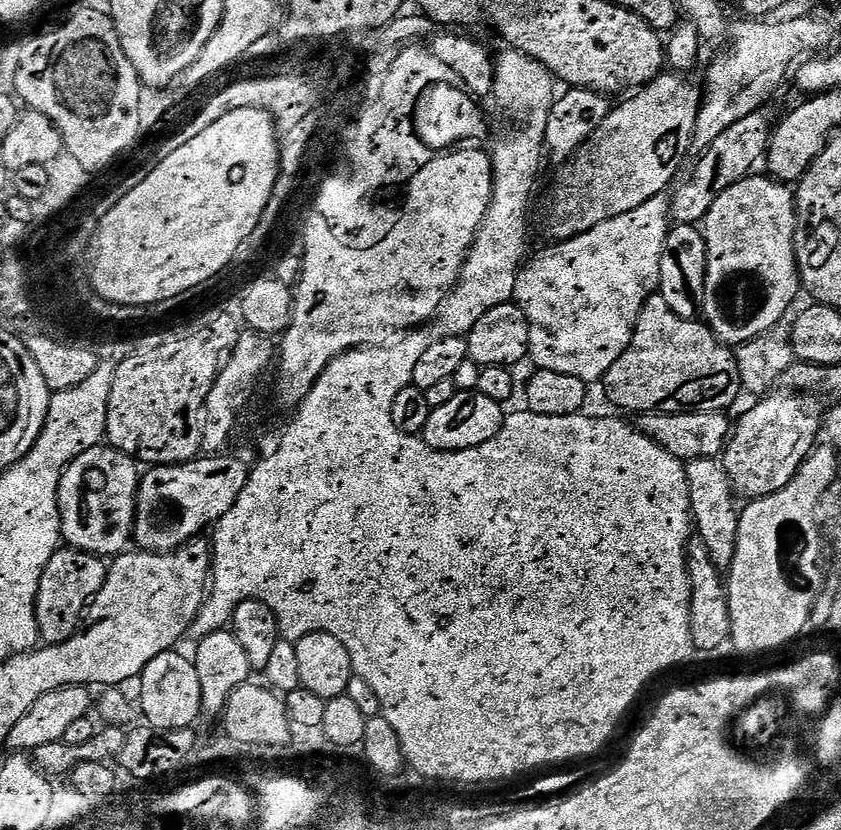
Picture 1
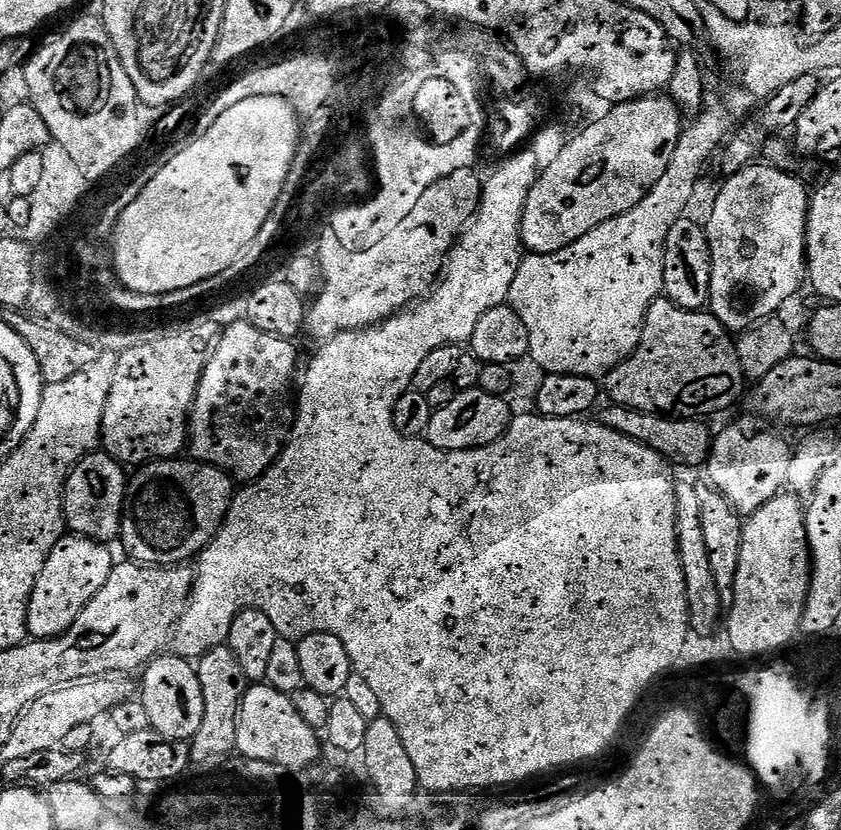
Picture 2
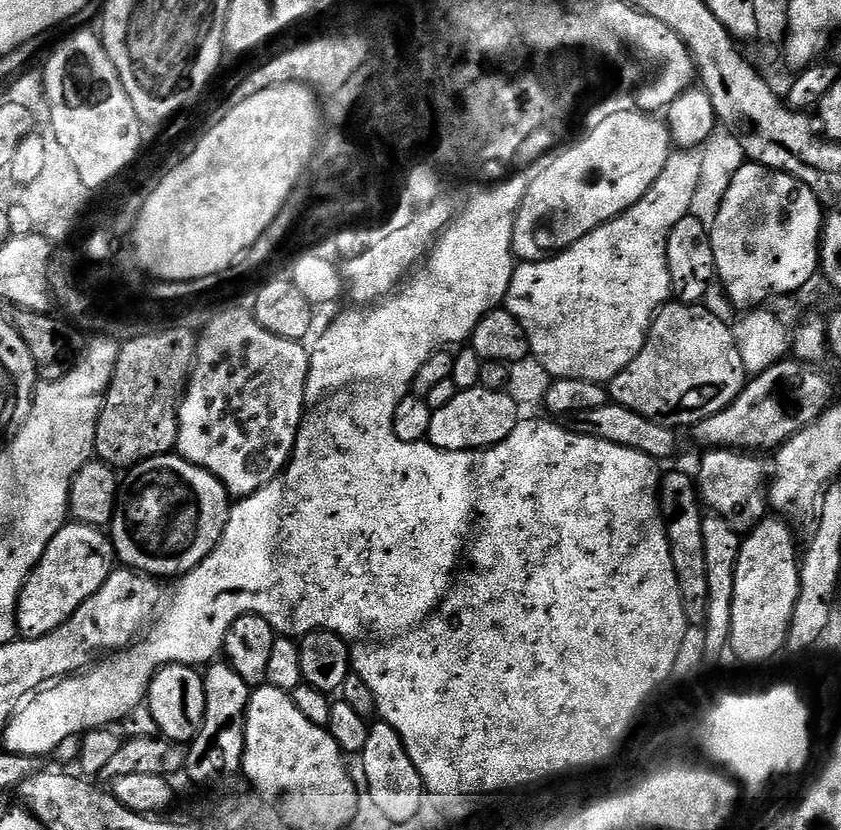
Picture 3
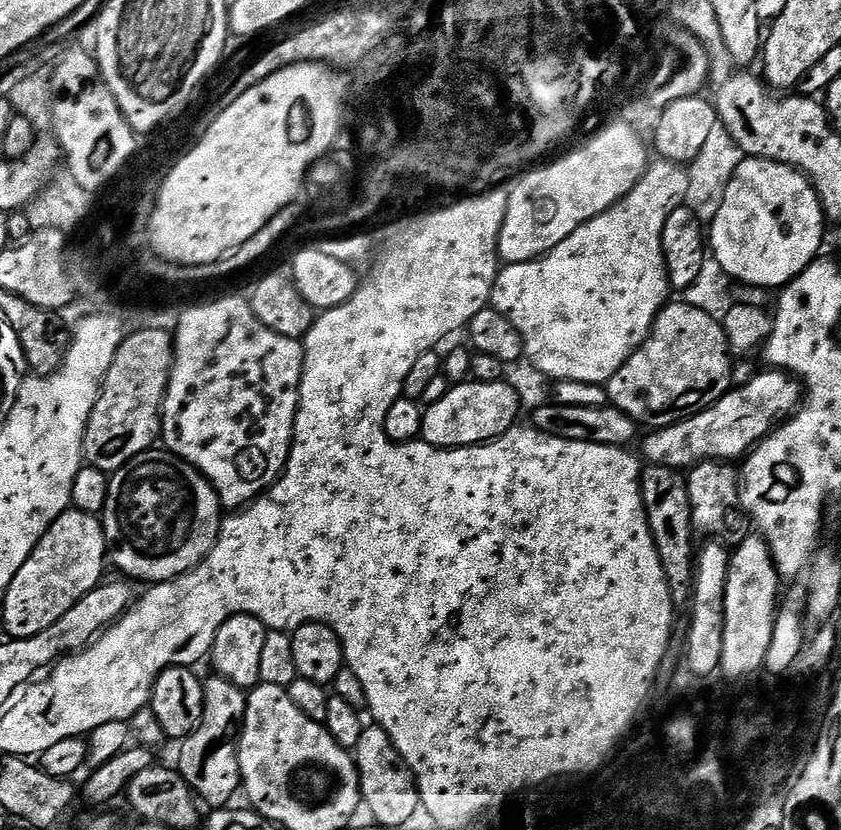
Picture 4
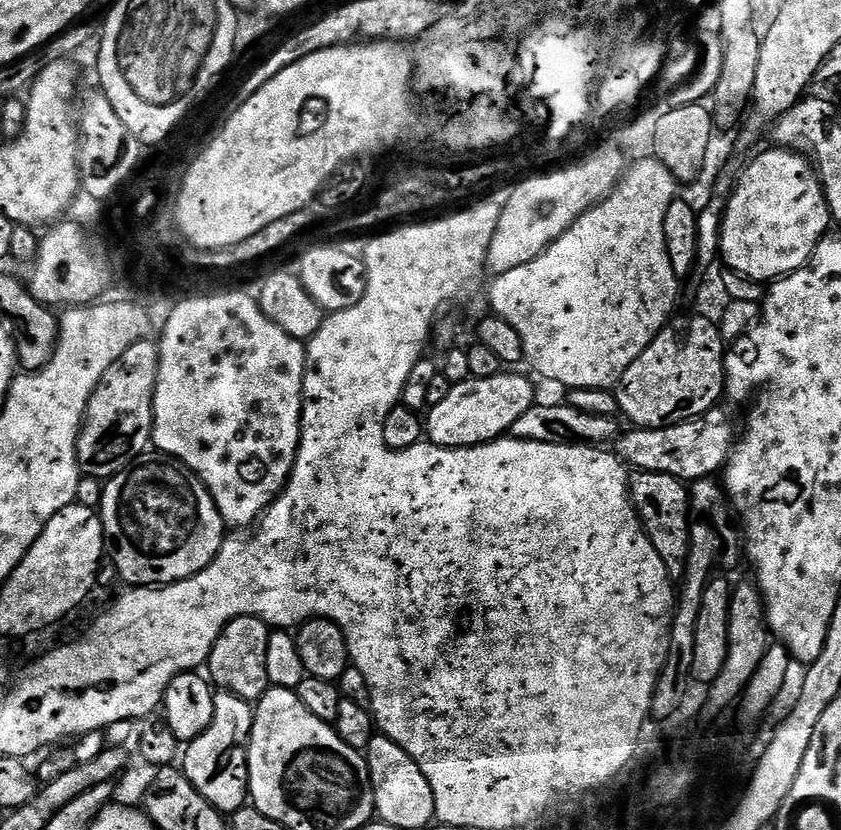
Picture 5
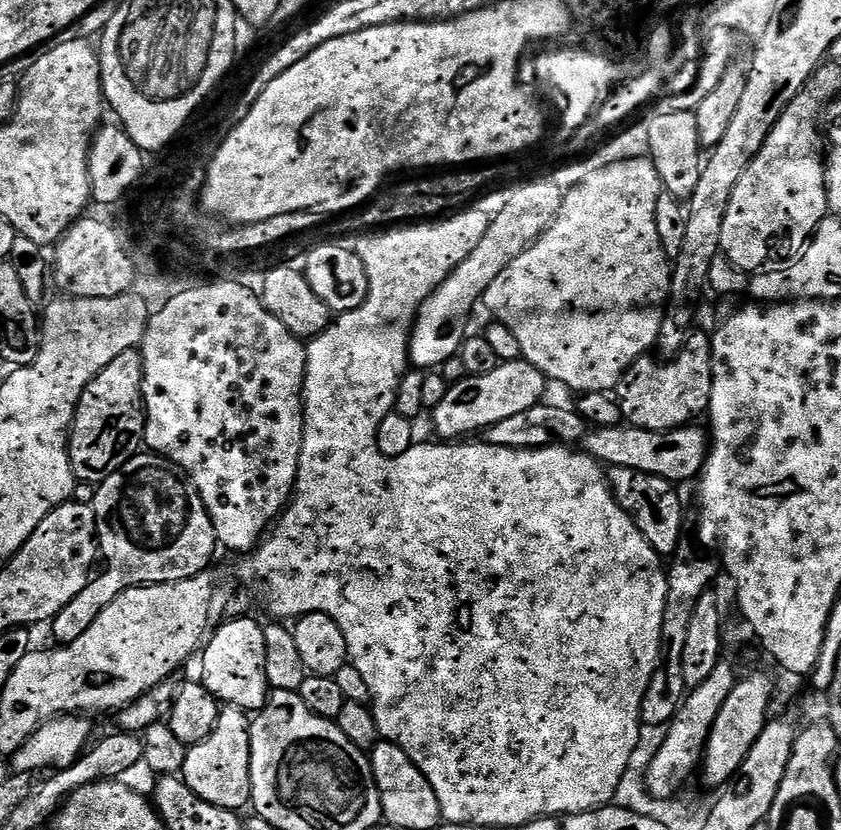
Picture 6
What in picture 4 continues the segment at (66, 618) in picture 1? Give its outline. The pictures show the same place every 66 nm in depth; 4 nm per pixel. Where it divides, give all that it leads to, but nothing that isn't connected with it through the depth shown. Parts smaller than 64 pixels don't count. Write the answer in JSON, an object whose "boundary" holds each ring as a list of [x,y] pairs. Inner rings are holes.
{"boundary":[[[75,510],[60,515],[34,546],[22,570],[14,574],[10,590],[6,590],[2,608],[7,635],[13,640],[29,640],[34,634],[42,634],[42,630],[50,630],[70,606],[86,598],[105,579],[104,564],[106,568],[108,559],[108,543],[99,515]]]}

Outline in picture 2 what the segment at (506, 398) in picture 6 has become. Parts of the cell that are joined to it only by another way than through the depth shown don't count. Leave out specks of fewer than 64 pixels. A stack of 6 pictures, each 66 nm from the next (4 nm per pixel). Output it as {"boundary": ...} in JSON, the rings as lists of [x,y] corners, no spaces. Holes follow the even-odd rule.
{"boundary":[[[479,386],[460,390],[454,402],[433,411],[426,433],[428,443],[443,452],[465,452],[471,448],[484,448],[501,439],[514,417],[507,399],[486,394]]]}

